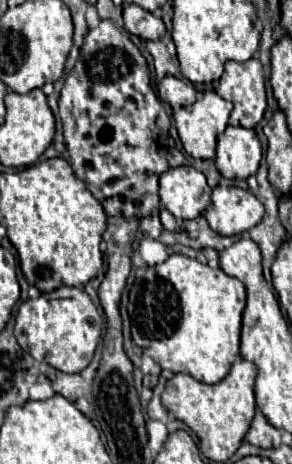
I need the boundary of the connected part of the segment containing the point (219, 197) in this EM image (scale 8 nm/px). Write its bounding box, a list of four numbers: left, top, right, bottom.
[204,185,264,235]

